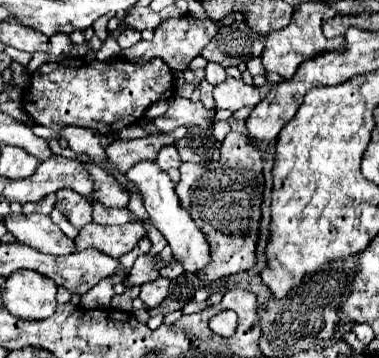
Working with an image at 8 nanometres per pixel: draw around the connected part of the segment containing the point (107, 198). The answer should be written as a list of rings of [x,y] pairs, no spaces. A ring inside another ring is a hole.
[[[81,162],[87,172],[91,172],[91,180],[95,184],[95,192],[91,192],[91,196],[97,202],[103,202],[107,206],[115,206],[115,208],[125,208],[127,206],[127,194],[121,190],[121,184],[111,178],[105,170],[101,170],[99,166],[91,164],[91,162]]]

